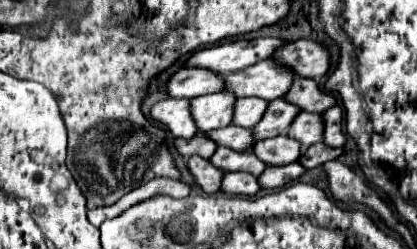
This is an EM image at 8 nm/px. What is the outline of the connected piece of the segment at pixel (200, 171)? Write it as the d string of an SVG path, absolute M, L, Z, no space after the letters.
M193 155L189 157L187 161L187 169L191 171L191 175L195 177L195 183L209 195L217 193L219 191L219 185L221 185L221 177L223 177L223 171L213 167L207 159L201 159L199 155Z

